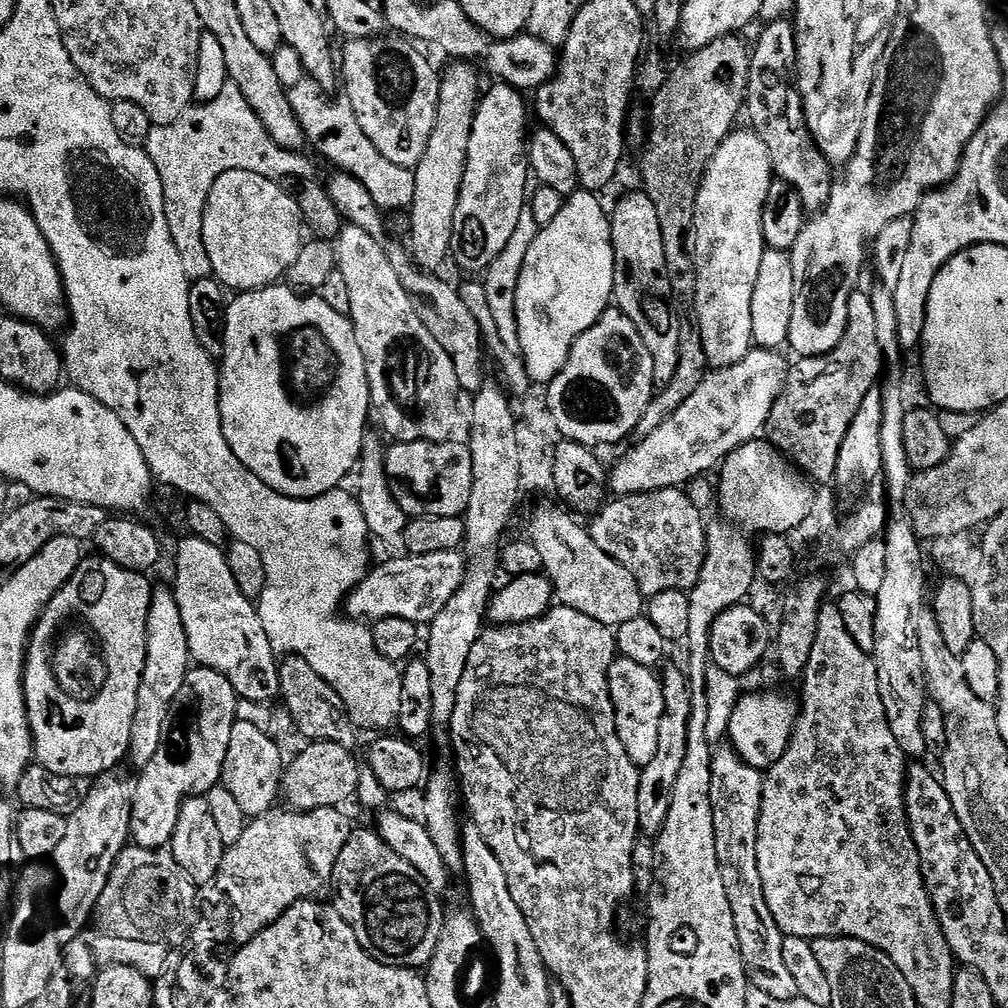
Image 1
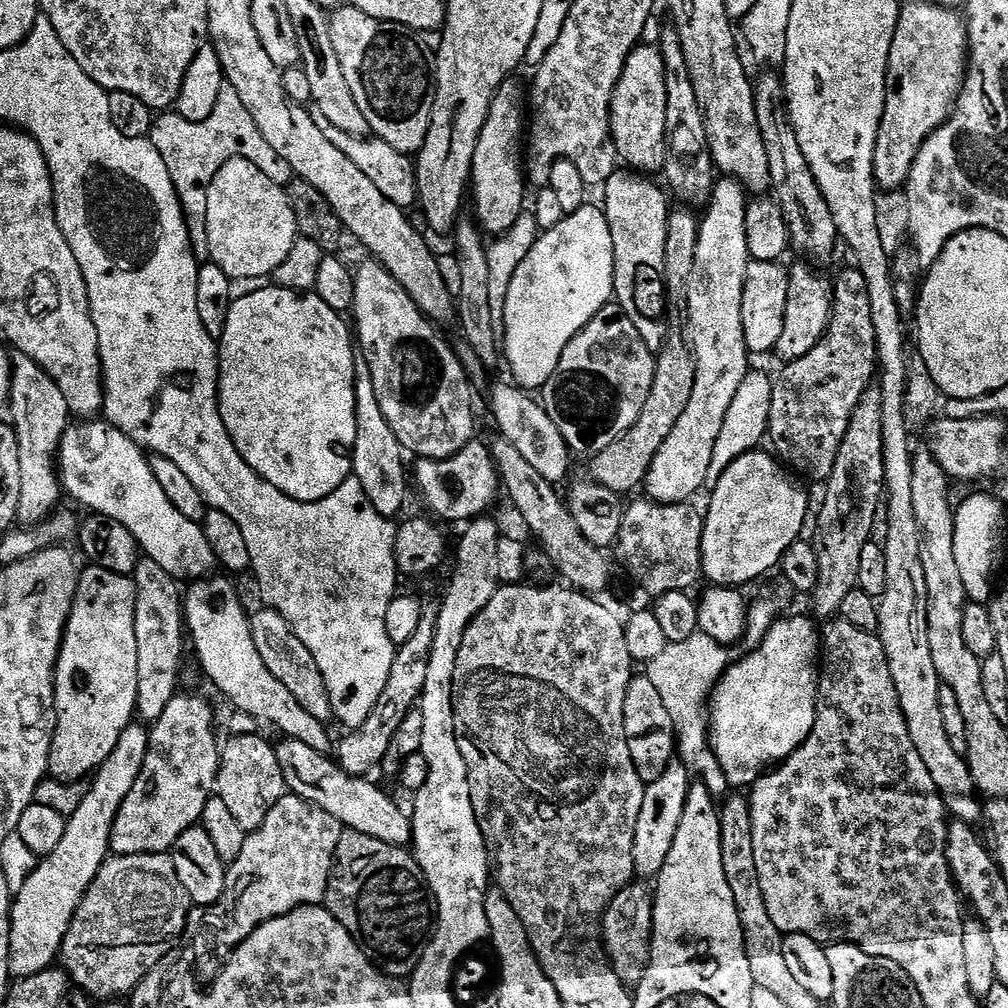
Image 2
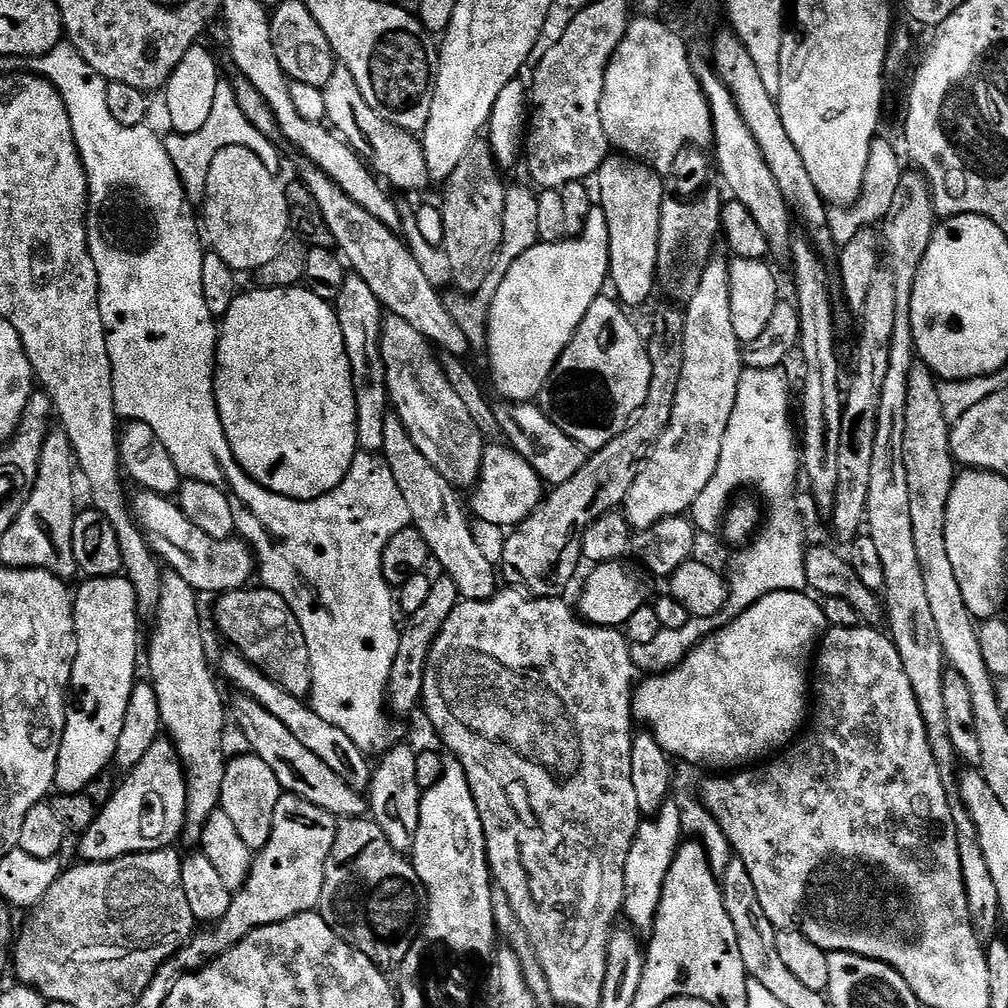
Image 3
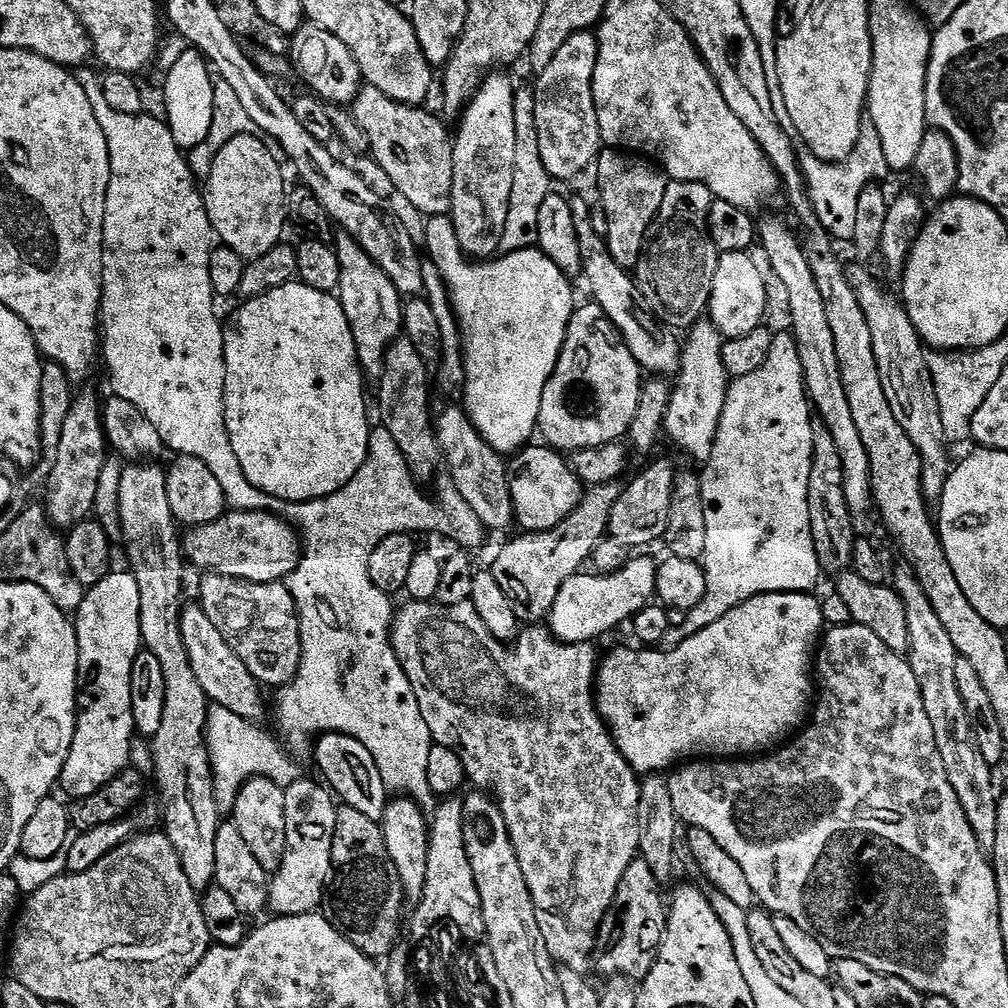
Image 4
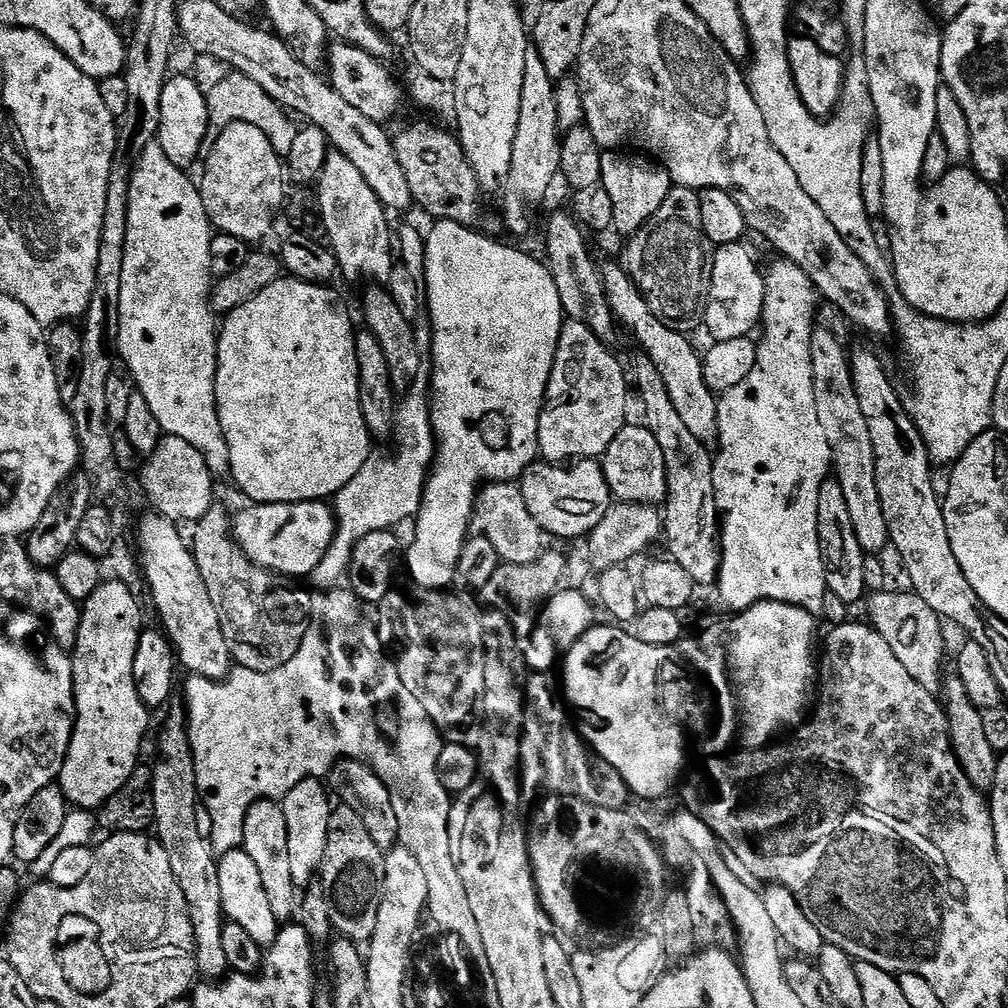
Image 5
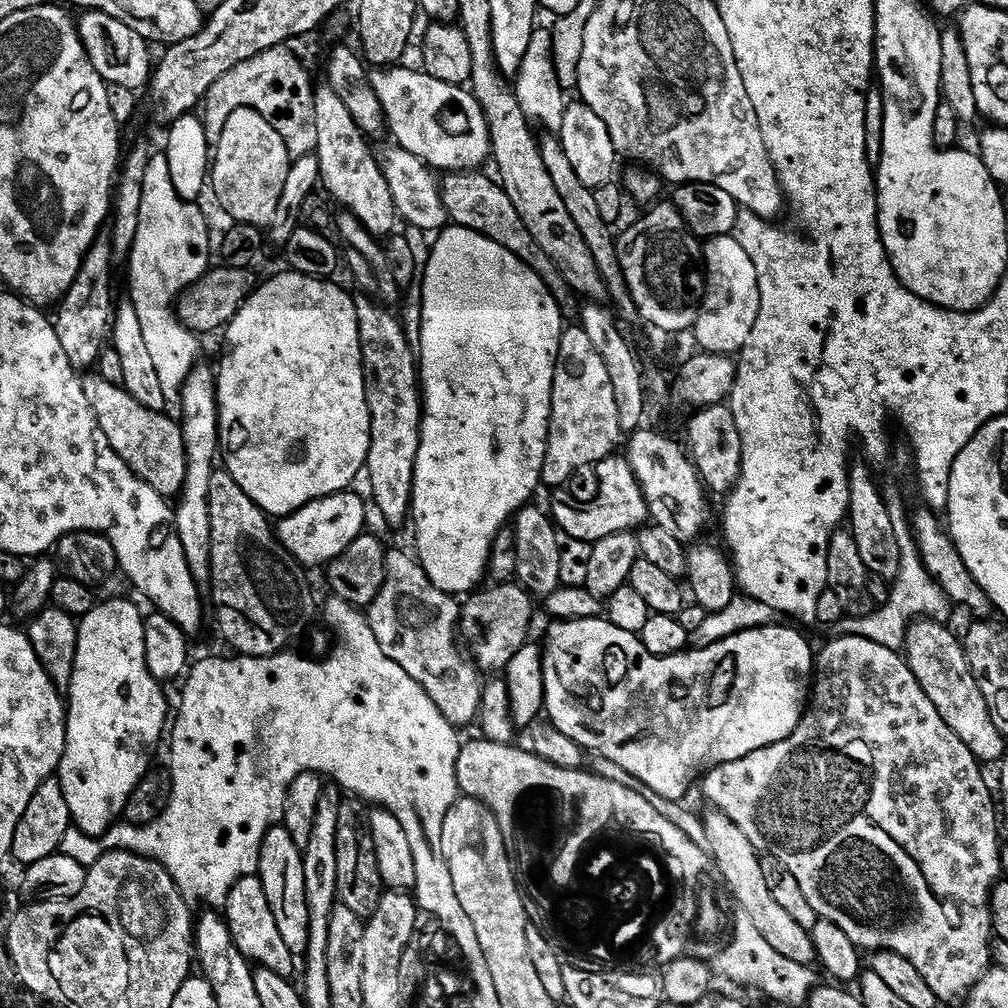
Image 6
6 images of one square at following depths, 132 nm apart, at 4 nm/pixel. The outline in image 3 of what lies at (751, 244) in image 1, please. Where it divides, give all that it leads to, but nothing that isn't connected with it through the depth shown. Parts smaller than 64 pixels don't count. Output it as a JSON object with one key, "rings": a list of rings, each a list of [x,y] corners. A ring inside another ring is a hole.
{"rings":[[[709,259],[702,274],[702,282],[698,282],[698,290],[694,290],[694,298],[686,302],[682,378],[678,378],[678,394],[674,394],[670,422],[637,468],[634,486],[630,486],[630,494],[626,494],[622,505],[622,514],[634,530],[649,528],[671,516],[685,515],[698,494],[706,490],[706,482],[714,478],[714,470],[718,470],[718,458],[722,458],[722,438],[726,438],[726,426],[730,426],[730,414],[734,414],[738,382],[745,366],[740,339],[738,334],[734,334],[734,322],[730,322],[729,261],[716,259]]]}

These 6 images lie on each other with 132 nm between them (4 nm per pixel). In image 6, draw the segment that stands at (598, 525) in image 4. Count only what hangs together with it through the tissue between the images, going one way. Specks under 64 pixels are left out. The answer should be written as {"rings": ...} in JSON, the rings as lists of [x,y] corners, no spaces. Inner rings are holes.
{"rings":[[[516,582],[493,583],[485,592],[476,590],[463,601],[458,625],[463,643],[481,673],[503,673],[512,658],[529,643],[528,627],[532,624],[533,597]]]}

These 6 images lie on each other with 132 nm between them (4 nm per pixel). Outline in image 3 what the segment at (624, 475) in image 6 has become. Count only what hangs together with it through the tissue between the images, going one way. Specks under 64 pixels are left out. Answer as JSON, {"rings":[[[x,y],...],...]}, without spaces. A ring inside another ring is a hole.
{"rings":[[[489,443],[484,449],[480,476],[476,479],[475,485],[470,492],[470,495],[472,495],[472,508],[470,504],[470,512],[476,520],[494,522],[494,526],[511,530],[526,518],[530,518],[530,514],[534,514],[536,508],[541,507],[546,495],[546,485],[534,470],[534,466],[530,466],[530,462],[526,462],[526,458],[522,458],[522,454],[515,452],[507,443],[499,443]]]}

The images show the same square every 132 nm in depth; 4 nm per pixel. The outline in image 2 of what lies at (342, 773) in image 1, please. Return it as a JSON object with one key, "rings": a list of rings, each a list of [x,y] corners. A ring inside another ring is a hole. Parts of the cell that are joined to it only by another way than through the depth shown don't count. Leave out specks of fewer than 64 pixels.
{"rings":[[[428,604],[424,607],[422,619],[414,630],[414,635],[404,644],[397,647],[390,668],[390,678],[386,678],[386,690],[378,694],[378,702],[374,702],[374,710],[370,710],[370,718],[362,722],[362,726],[345,731],[340,740],[336,752],[334,748],[334,759],[346,774],[351,776],[367,777],[383,765],[386,754],[390,750],[390,738],[398,730],[402,718],[417,707],[422,686],[426,686],[426,673],[430,660],[430,650],[433,649],[434,630],[437,629],[437,614],[439,607]]]}

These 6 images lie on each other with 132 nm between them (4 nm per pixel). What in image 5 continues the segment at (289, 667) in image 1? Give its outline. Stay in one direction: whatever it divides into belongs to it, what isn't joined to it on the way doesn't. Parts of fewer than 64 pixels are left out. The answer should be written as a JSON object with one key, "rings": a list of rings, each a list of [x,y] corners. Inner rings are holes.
{"rings":[[[220,502],[213,503],[212,508],[195,521],[196,533],[190,536],[192,556],[196,560],[198,574],[202,574],[202,582],[206,582],[206,590],[210,590],[210,602],[214,602],[214,610],[218,610],[218,622],[222,622],[222,634],[226,634],[226,646],[233,661],[252,674],[278,670],[278,666],[286,666],[286,662],[298,654],[298,646],[302,646],[312,615],[312,597],[296,585],[299,583],[295,579],[250,562],[250,558],[246,558],[236,545],[236,538],[232,535],[233,523],[230,512],[228,516]]]}

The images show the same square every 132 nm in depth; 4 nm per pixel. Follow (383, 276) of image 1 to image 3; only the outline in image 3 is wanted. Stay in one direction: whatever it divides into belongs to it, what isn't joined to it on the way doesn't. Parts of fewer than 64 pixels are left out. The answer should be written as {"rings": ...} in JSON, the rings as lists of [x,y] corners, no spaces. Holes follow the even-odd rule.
{"rings":[[[388,314],[380,326],[380,353],[386,370],[384,384],[388,387],[391,411],[401,420],[402,426],[409,432],[423,457],[452,484],[452,487],[457,490],[471,489],[480,476],[486,438],[478,430],[478,426],[474,426],[474,418],[470,418],[468,404],[462,402],[462,398],[458,398],[458,390],[450,386],[450,378],[442,370],[437,349],[422,334],[418,334],[414,326],[402,322],[402,318]]]}

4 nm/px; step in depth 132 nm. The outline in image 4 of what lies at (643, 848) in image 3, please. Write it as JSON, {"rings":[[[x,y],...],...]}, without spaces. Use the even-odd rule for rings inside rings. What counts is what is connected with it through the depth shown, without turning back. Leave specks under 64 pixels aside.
{"rings":[[[637,858],[626,866],[626,874],[616,891],[612,903],[612,911],[602,922],[600,933],[596,935],[596,949],[592,951],[592,963],[595,971],[600,971],[604,978],[616,976],[628,977],[633,982],[643,981],[650,974],[652,964],[656,961],[656,951],[664,941],[664,931],[668,928],[668,914],[666,911],[666,896],[660,893],[662,881],[654,878],[654,870],[642,859]]]}

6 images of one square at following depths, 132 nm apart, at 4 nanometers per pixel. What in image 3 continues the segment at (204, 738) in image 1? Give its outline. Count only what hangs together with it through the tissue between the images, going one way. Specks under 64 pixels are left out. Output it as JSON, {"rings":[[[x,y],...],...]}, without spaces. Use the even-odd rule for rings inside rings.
{"rings":[[[161,738],[146,750],[146,758],[138,762],[138,766],[127,769],[124,781],[115,785],[110,799],[104,808],[97,811],[92,825],[79,837],[81,861],[93,864],[106,862],[114,858],[129,856],[135,852],[153,852],[163,848],[171,848],[181,839],[186,818],[186,778],[180,755],[175,745],[168,738]]]}

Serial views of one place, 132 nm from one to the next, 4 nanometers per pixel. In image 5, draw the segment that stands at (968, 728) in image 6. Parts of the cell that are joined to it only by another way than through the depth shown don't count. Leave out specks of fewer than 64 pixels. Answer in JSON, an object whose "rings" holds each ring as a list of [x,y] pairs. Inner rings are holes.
{"rings":[[[885,590],[882,592],[873,592],[867,597],[868,604],[867,623],[882,638],[886,638],[886,646],[894,650],[898,657],[898,662],[902,662],[902,667],[910,673],[910,678],[918,682],[933,694],[939,693],[942,688],[942,671],[940,667],[944,664],[944,632],[942,621],[922,598],[911,590],[905,592],[891,592]]]}

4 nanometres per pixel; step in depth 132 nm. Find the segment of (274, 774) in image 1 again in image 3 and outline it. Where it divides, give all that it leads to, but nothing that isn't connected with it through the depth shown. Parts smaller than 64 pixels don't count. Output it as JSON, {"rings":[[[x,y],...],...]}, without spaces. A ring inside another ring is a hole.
{"rings":[[[255,754],[233,756],[226,766],[226,778],[222,778],[222,794],[219,811],[226,813],[234,821],[234,827],[246,846],[259,850],[270,842],[274,826],[274,810],[278,806],[282,789],[274,772]]]}

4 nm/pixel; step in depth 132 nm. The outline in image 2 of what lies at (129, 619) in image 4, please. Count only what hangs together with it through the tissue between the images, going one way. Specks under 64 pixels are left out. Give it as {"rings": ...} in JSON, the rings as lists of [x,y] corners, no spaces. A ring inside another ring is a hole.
{"rings":[[[88,566],[85,569],[80,572],[74,606],[70,610],[56,663],[56,733],[48,763],[53,780],[83,780],[95,773],[100,764],[110,758],[110,750],[114,750],[122,730],[126,730],[126,726],[133,723],[137,715],[138,642],[134,635],[136,583],[131,576],[114,574],[105,568]]]}

